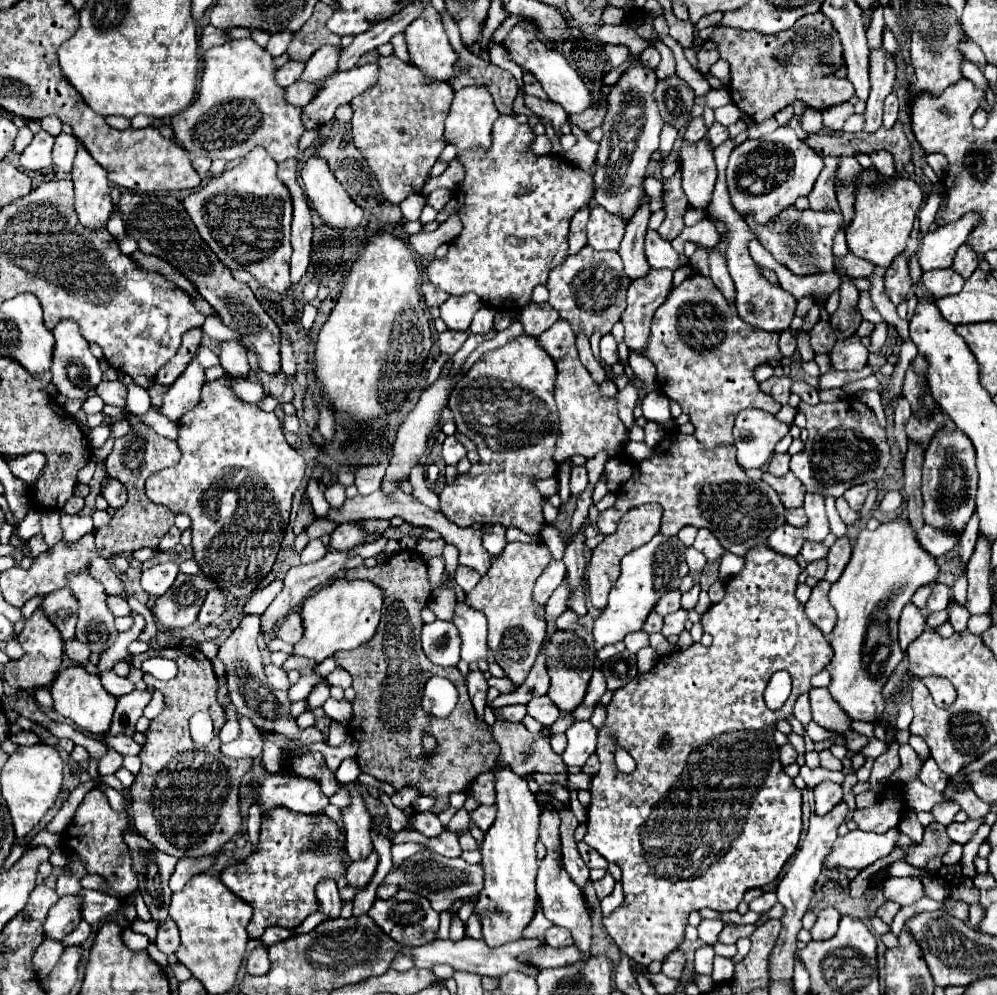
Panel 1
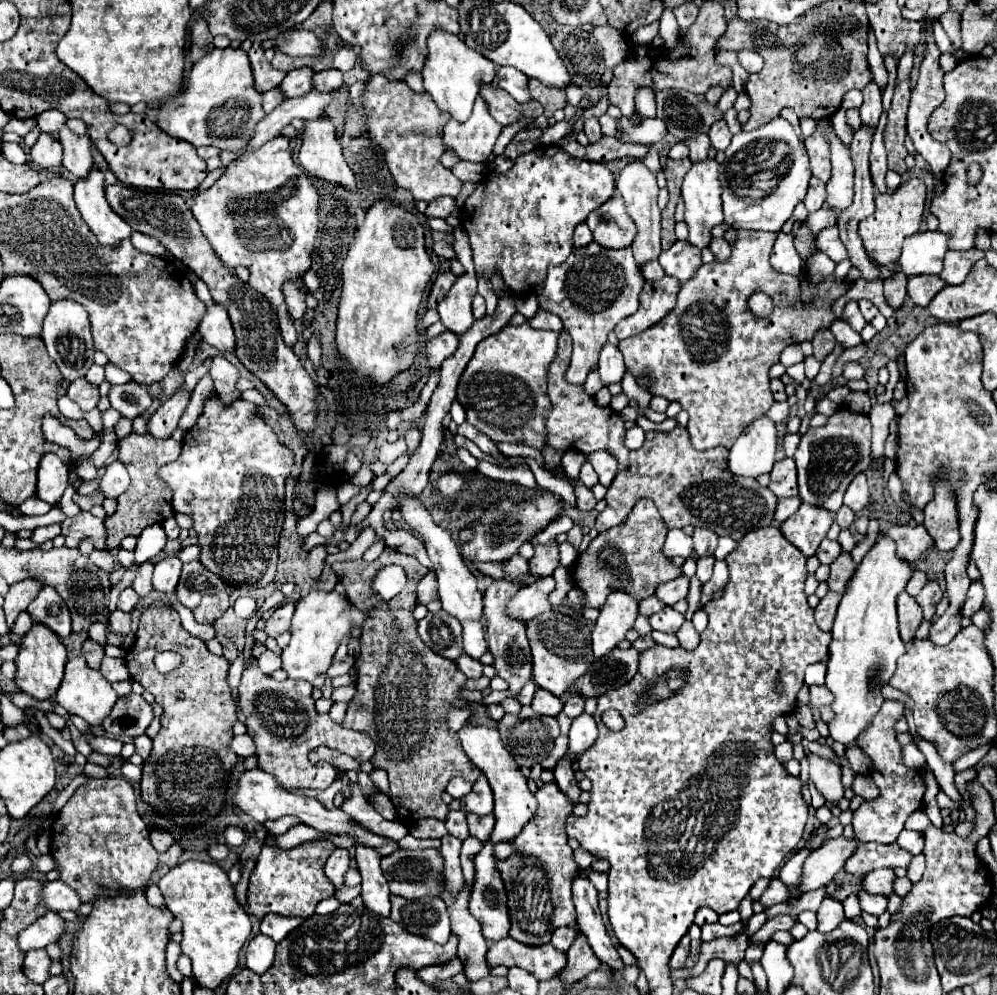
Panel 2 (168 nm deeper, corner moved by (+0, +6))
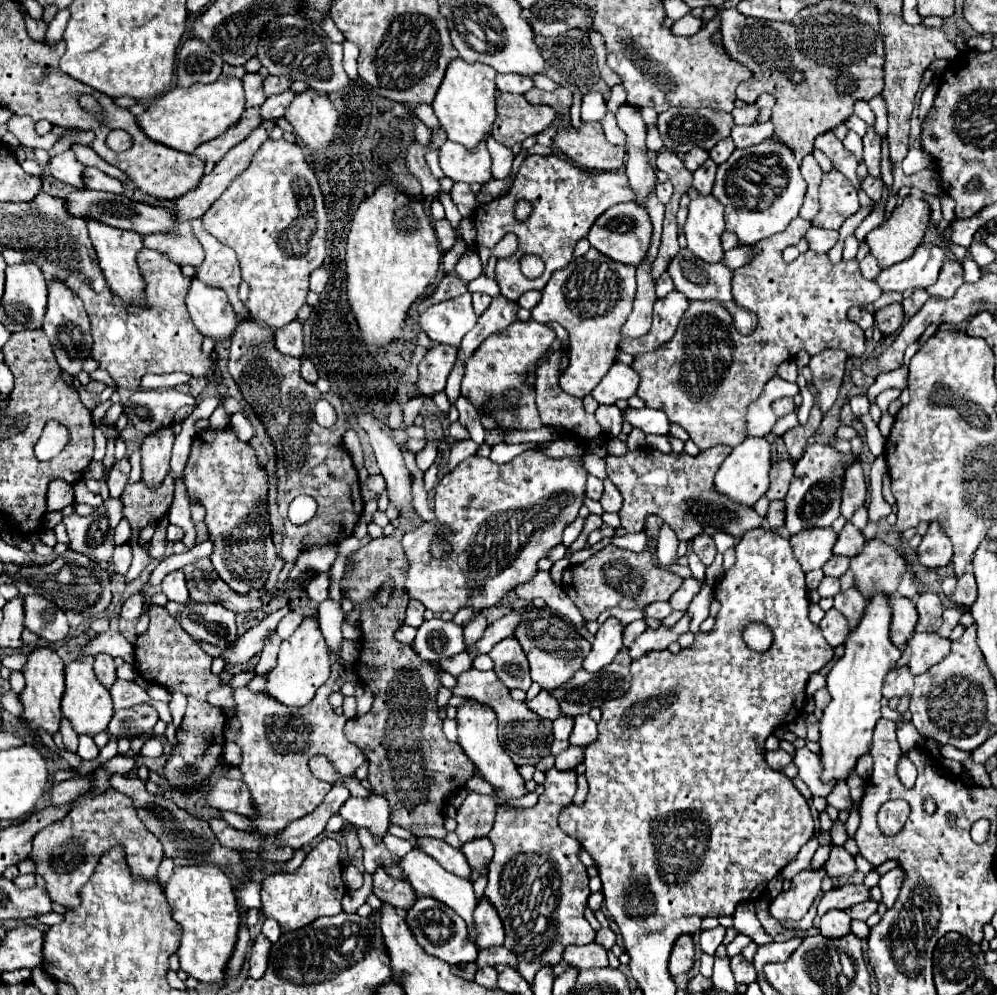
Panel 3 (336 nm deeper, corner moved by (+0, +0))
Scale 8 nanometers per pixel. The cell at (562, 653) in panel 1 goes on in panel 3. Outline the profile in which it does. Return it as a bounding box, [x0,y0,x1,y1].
[514,608,590,692]

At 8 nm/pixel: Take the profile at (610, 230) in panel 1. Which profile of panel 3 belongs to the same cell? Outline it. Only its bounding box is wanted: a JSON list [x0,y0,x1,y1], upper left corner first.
[588,202,652,264]

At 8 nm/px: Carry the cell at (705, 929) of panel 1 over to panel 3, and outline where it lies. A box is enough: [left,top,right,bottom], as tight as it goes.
[700,926,726,954]

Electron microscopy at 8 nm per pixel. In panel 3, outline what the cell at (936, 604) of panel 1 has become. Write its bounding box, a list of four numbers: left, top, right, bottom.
[916,592,944,632]

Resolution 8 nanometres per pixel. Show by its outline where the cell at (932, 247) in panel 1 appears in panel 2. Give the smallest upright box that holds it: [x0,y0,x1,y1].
[898,232,948,276]

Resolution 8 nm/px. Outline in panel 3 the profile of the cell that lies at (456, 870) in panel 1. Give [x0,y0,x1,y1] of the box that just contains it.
[372,868,418,910]

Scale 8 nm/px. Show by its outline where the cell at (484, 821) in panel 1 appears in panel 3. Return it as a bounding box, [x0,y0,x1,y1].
[462,838,494,874]

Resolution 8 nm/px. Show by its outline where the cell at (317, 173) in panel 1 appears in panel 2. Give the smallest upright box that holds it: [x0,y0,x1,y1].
[298,116,356,192]

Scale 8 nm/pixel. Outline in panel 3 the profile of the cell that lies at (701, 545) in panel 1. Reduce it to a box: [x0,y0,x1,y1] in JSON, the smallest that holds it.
[692,534,716,566]

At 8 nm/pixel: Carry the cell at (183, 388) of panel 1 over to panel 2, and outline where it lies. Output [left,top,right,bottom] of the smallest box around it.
[146,386,190,440]

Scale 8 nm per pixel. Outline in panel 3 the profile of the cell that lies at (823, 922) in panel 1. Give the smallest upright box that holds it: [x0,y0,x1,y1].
[820,912,850,938]

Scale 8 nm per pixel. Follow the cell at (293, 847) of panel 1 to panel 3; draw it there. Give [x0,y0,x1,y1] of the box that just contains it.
[262,838,346,932]

